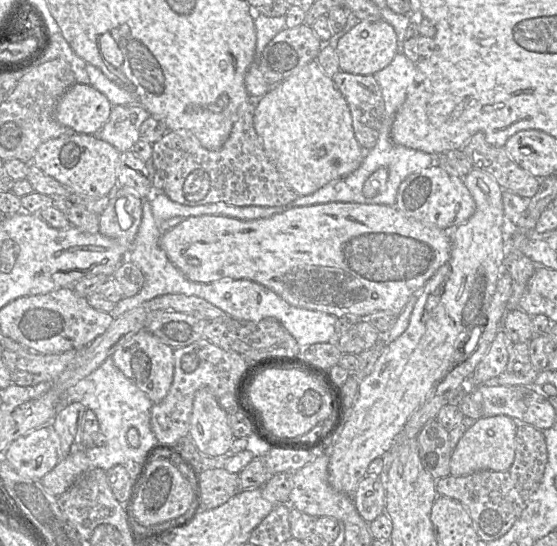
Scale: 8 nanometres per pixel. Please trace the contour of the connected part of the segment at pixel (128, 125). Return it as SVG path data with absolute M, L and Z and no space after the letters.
M139 104L113 105L110 117L95 134L119 152L131 150L140 140L140 127L150 113Z

